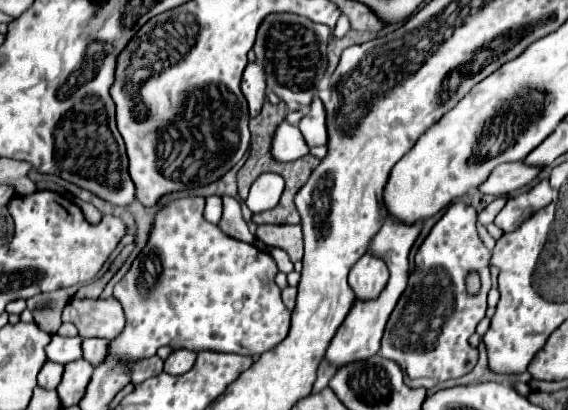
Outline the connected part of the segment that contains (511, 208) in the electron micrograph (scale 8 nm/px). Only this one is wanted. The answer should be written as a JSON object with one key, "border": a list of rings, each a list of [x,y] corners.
{"border":[[[542,180],[528,192],[512,196],[508,200],[508,204],[498,212],[494,224],[502,232],[512,232],[522,222],[526,222],[530,216],[534,216],[538,210],[546,208],[550,202],[552,202],[552,188],[550,188],[548,180]]]}

